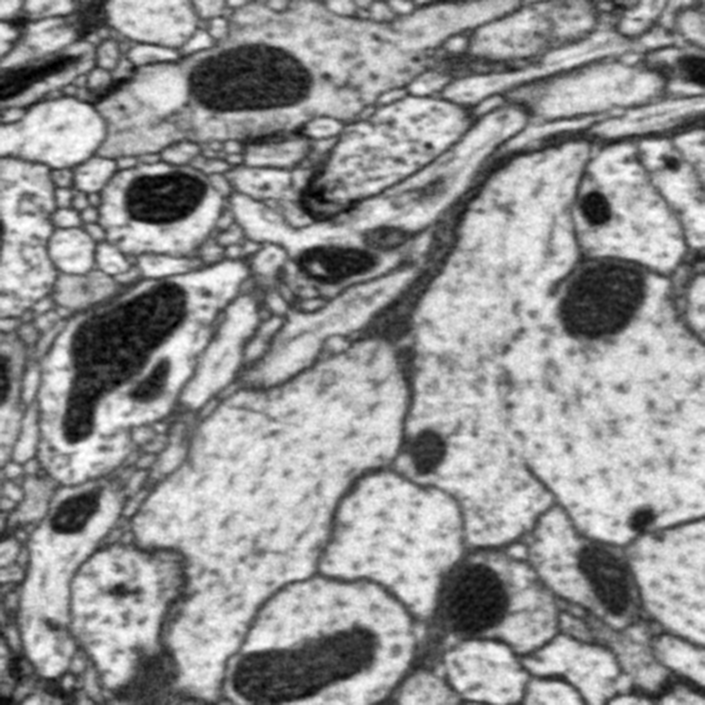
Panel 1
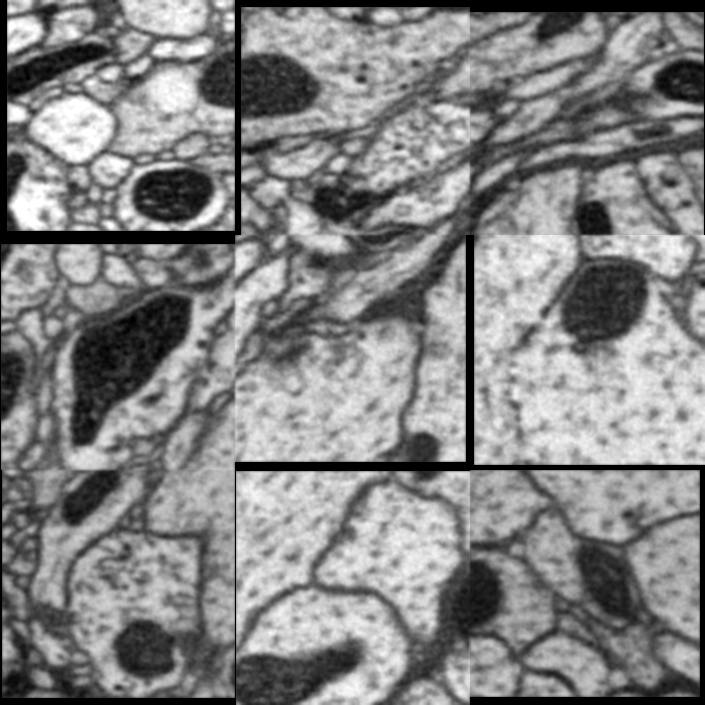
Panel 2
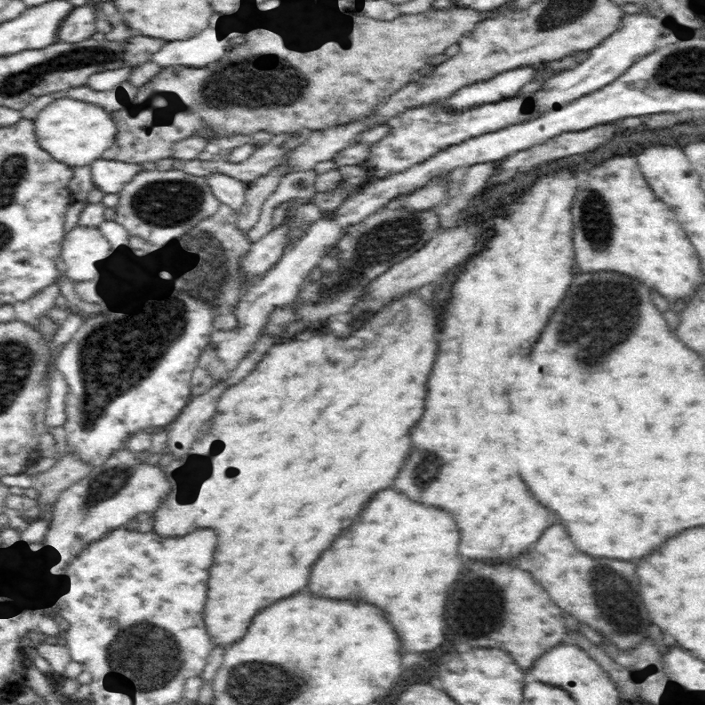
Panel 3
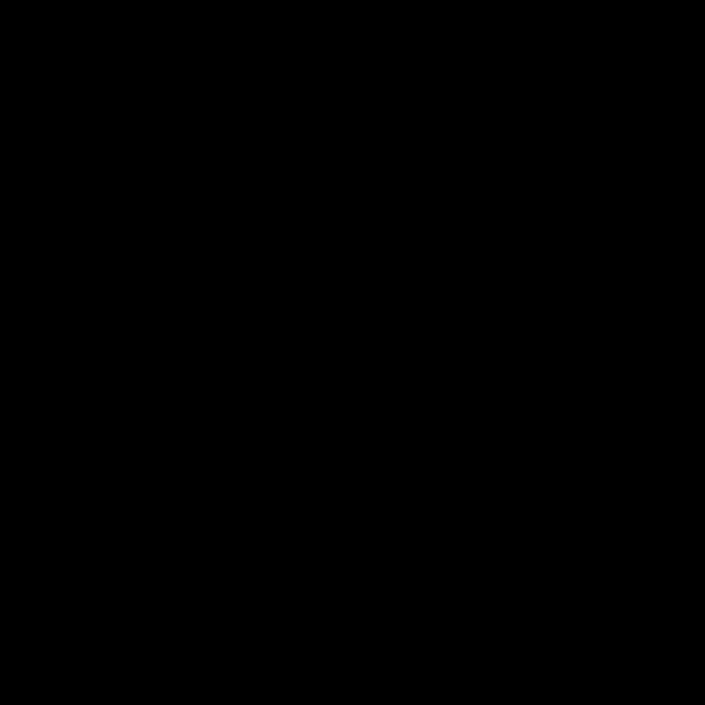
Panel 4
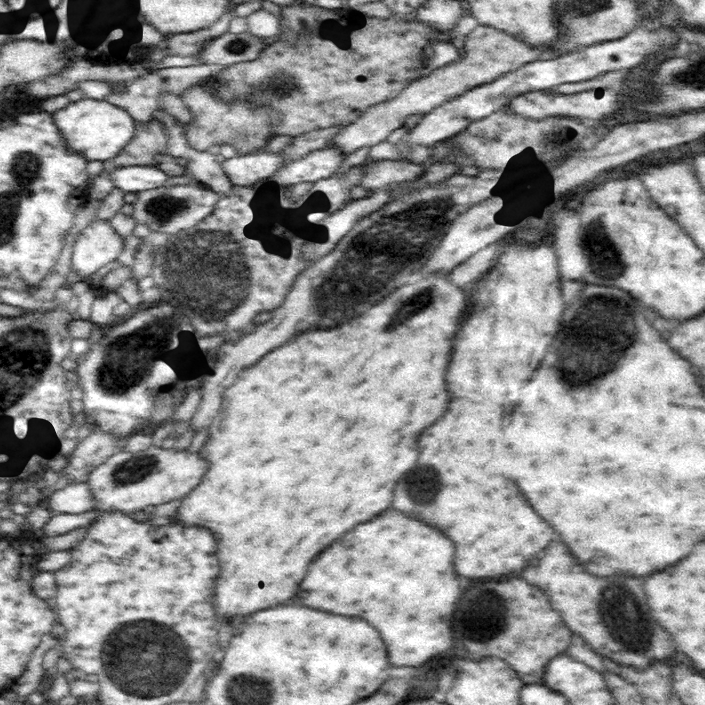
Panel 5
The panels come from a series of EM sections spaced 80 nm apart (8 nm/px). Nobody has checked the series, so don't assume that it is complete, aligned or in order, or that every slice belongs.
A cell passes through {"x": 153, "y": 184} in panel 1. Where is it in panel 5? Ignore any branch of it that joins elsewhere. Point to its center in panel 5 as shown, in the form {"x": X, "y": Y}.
{"x": 171, "y": 209}

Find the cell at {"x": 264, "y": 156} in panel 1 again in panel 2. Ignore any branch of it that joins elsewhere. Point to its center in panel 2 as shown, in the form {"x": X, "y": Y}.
{"x": 300, "y": 164}

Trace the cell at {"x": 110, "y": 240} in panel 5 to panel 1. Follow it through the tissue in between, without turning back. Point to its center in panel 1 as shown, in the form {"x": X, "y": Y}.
{"x": 72, "y": 250}

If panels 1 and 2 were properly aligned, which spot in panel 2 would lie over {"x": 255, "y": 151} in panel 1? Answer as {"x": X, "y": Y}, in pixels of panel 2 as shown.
{"x": 261, "y": 157}

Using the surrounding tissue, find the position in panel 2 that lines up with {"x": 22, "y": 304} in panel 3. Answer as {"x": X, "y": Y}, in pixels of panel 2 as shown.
{"x": 22, "y": 312}

